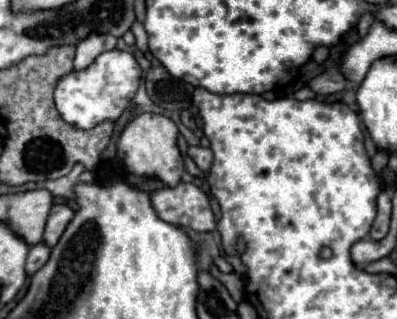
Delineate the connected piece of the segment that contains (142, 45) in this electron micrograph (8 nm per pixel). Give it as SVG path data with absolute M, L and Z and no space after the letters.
M136 20L131 27L131 31L133 32L136 40L136 47L142 51L143 53L149 51L148 47L148 36L145 31L144 25Z

